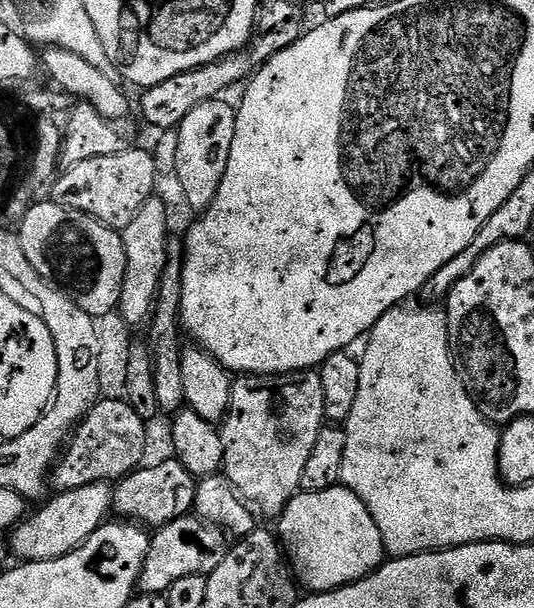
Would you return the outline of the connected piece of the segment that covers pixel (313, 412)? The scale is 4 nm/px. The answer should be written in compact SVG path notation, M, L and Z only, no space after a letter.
M320 372L238 376L231 391L229 414L219 426L225 456L224 476L228 477L233 490L240 495L242 501L256 510L262 518L280 518L289 500L297 496L301 489L303 467L307 467L307 459L311 459L311 451L315 448L315 439L319 439L319 431L325 424Z

